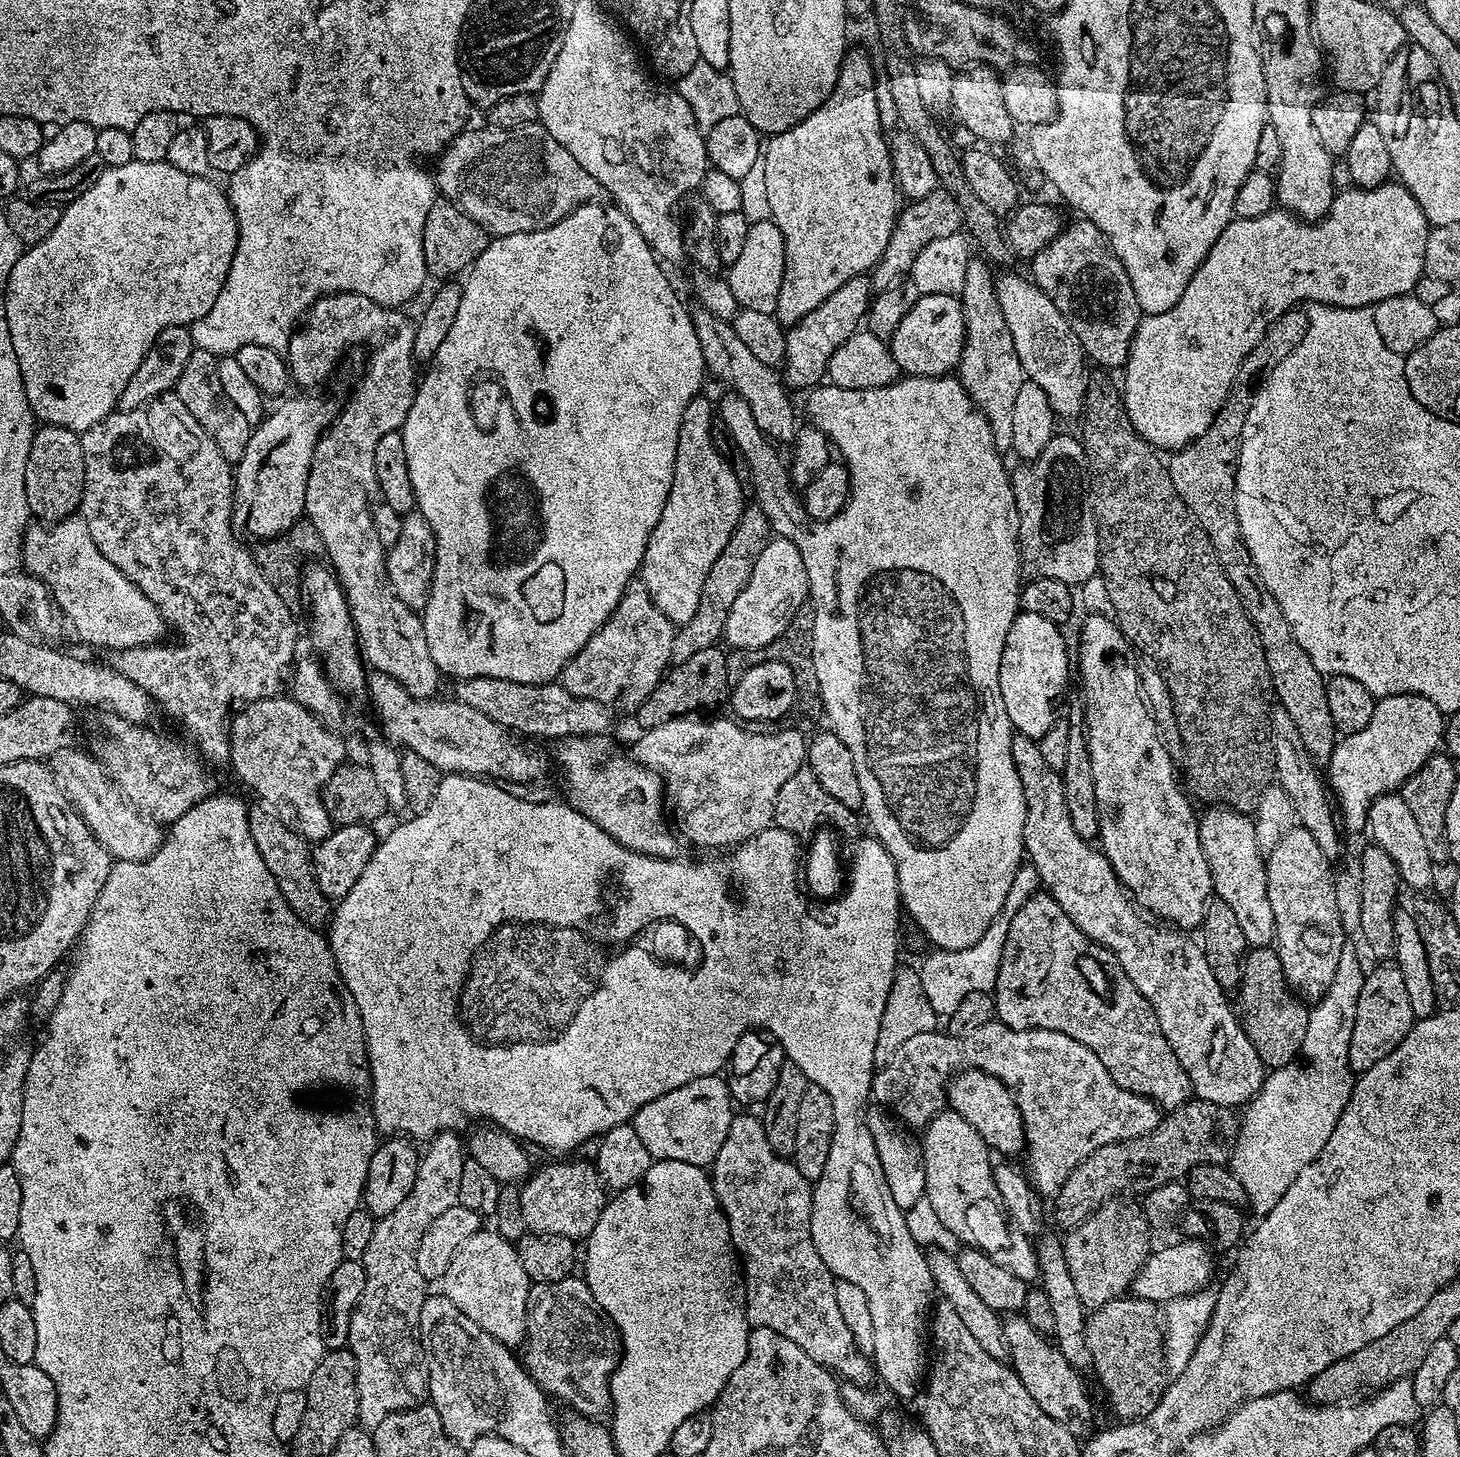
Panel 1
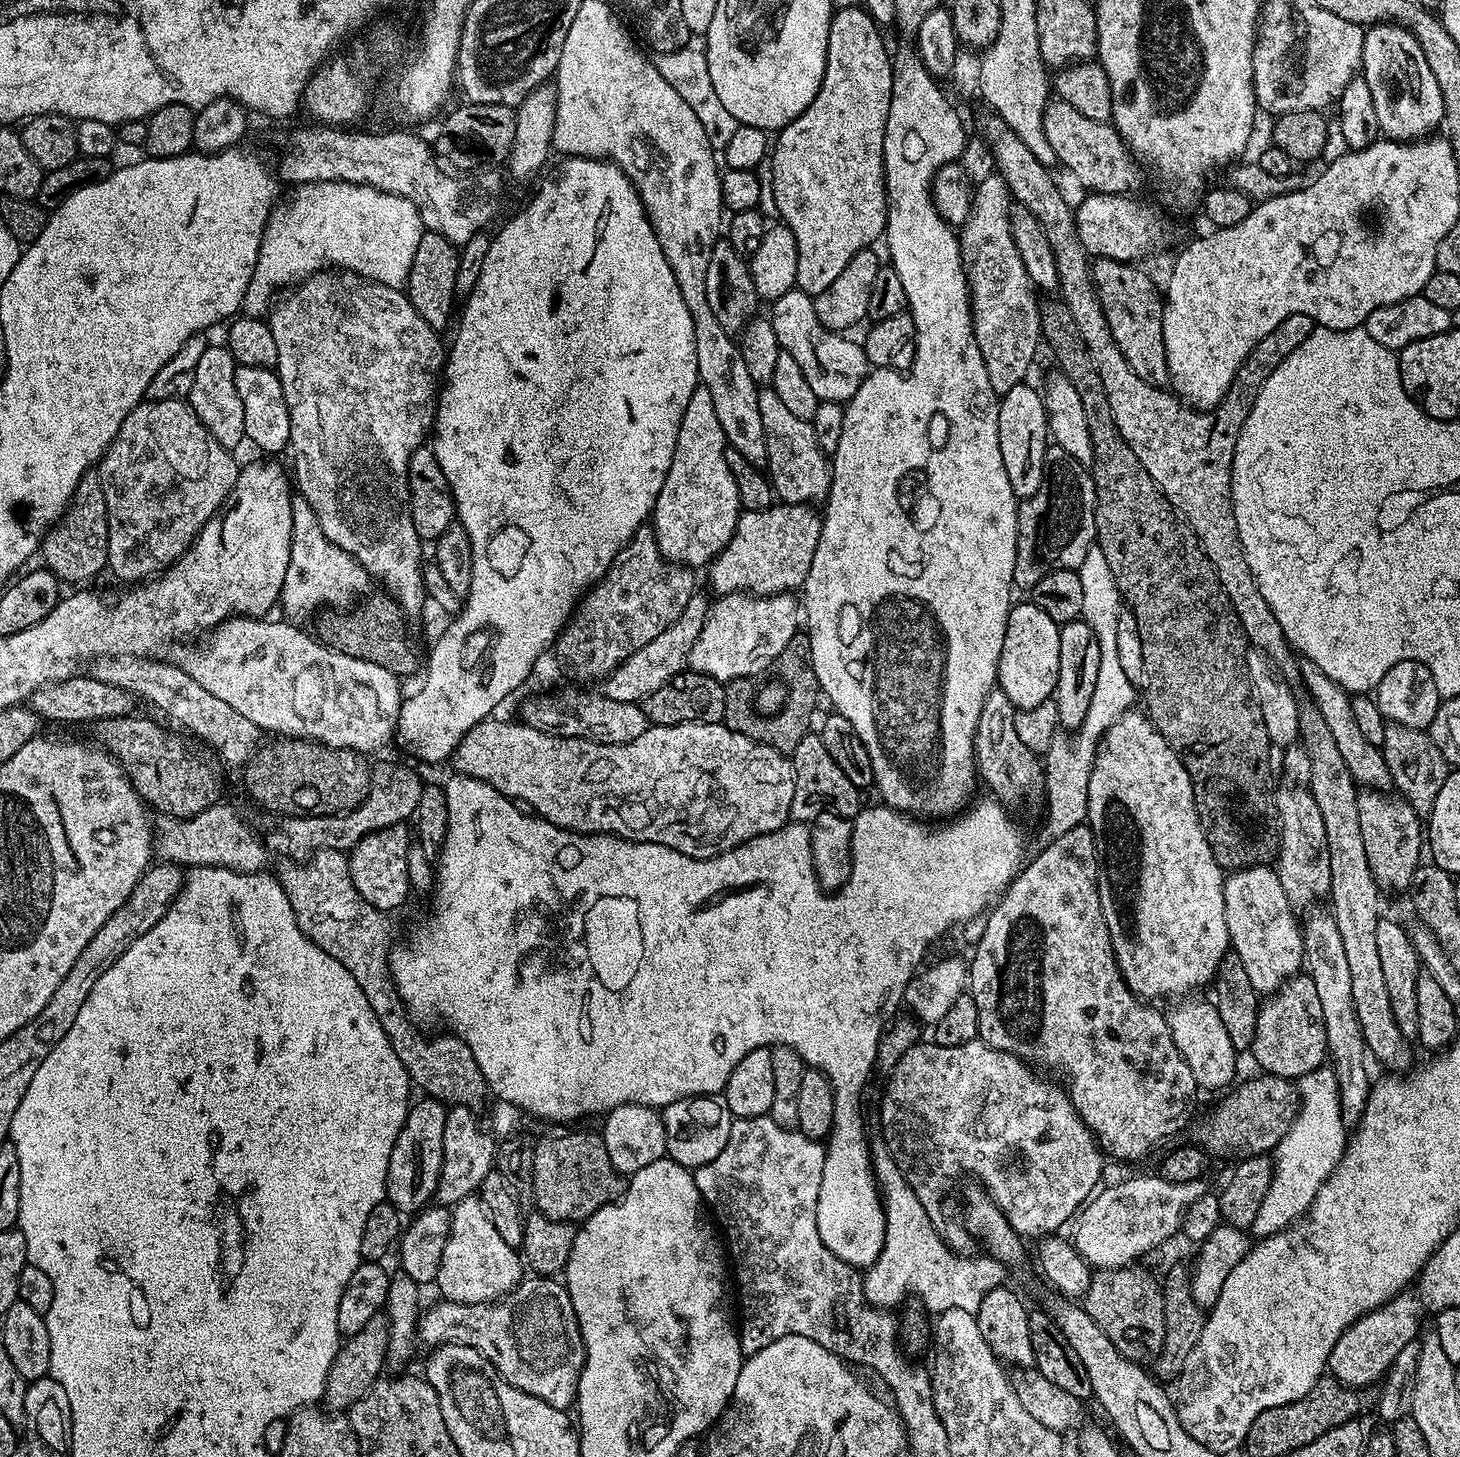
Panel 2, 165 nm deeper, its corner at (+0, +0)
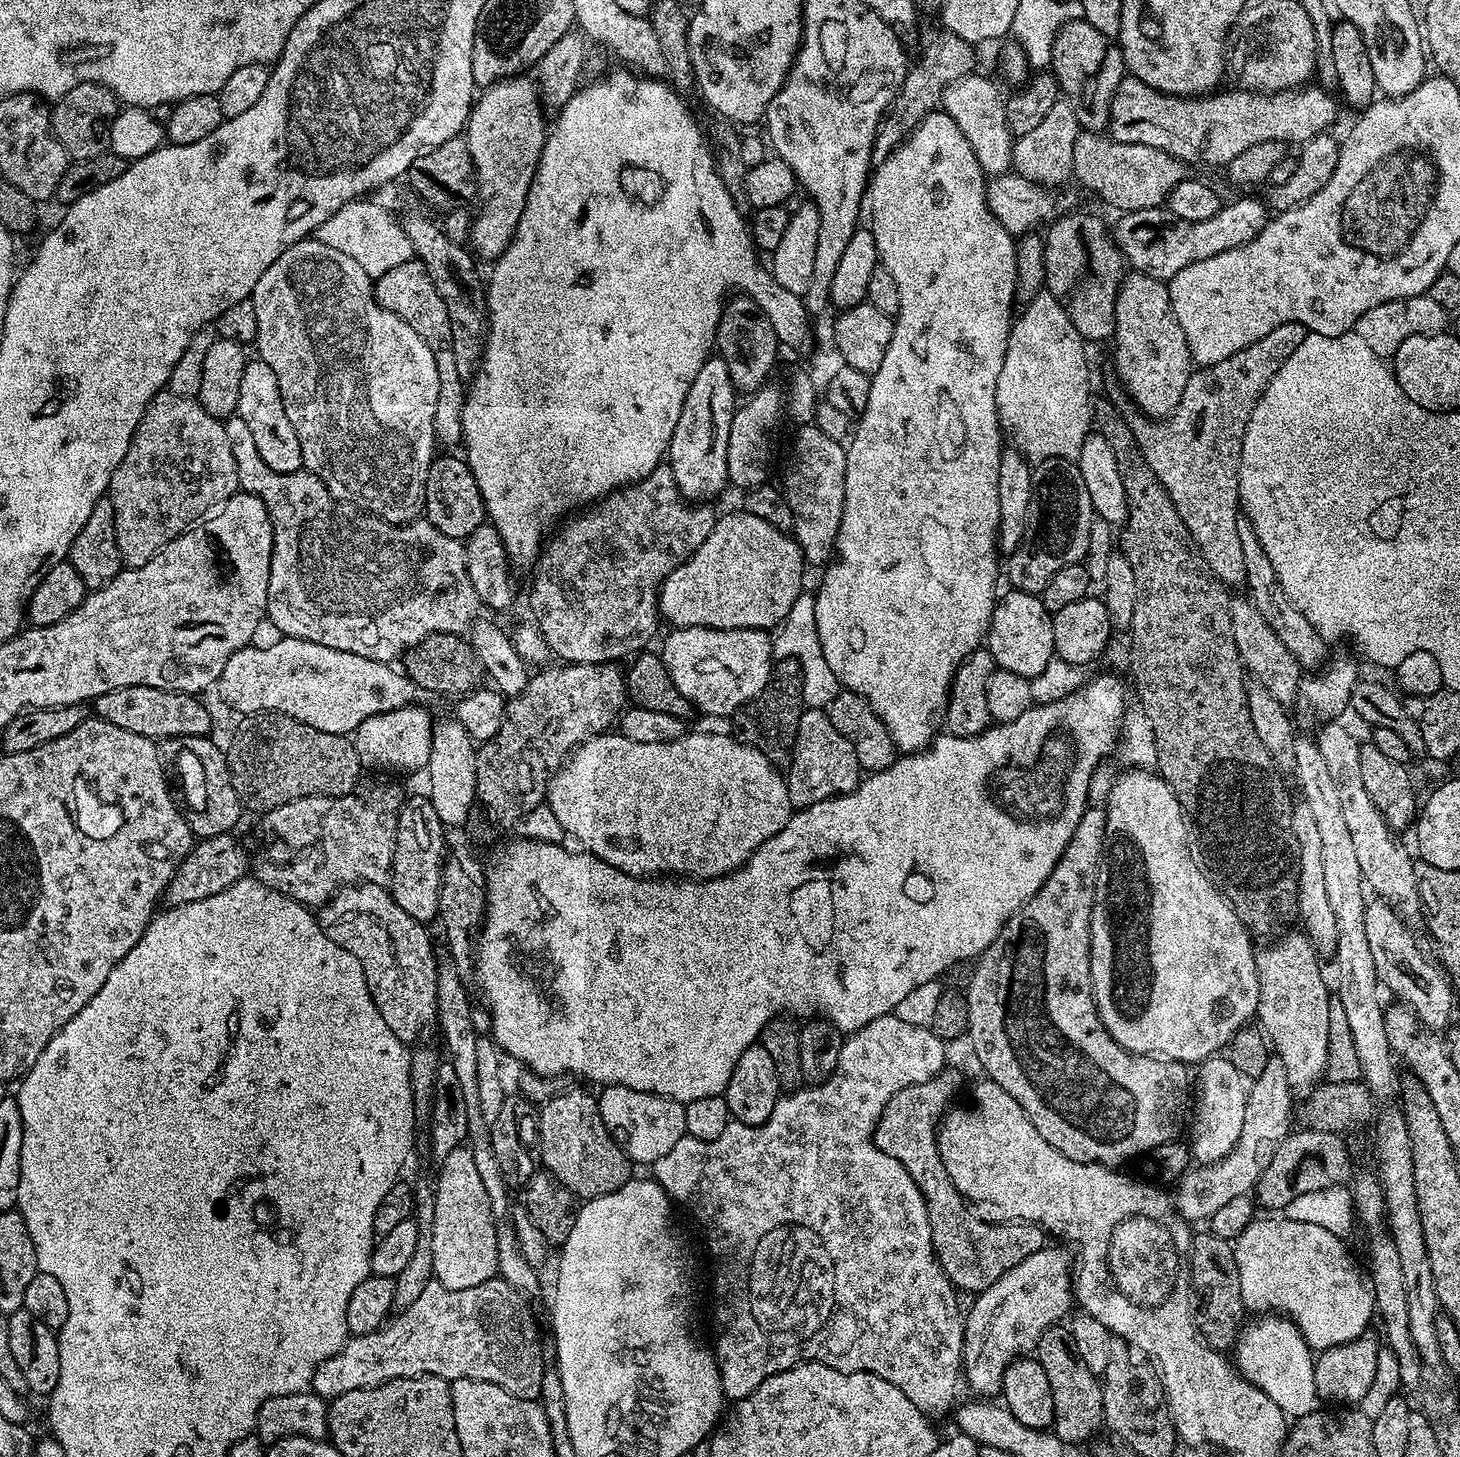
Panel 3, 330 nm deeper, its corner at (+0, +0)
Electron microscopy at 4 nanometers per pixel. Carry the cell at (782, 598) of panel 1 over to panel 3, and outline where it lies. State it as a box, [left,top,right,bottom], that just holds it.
[658,628,773,717]

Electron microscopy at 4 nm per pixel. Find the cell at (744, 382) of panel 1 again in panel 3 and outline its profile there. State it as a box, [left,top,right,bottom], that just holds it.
[782,423,846,566]

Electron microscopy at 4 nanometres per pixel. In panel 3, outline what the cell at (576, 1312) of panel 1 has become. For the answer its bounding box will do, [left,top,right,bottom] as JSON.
[310,1278,546,1400]

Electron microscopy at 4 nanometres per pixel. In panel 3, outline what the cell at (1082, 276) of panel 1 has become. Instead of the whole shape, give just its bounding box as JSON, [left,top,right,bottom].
[1114,270,1194,418]

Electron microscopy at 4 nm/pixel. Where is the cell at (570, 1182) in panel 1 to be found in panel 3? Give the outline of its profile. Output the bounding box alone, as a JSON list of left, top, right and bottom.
[538,1088,634,1200]

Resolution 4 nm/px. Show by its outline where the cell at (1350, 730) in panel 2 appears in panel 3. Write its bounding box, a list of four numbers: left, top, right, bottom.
[1238,514,1329,670]

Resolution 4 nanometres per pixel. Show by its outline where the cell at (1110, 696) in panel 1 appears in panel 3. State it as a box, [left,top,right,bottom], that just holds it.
[1090,767,1258,1066]

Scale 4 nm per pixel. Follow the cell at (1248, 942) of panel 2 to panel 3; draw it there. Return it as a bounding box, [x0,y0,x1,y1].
[1256,930,1330,1094]

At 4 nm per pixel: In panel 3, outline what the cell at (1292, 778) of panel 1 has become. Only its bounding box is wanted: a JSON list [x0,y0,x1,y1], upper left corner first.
[1230,599,1302,705]

